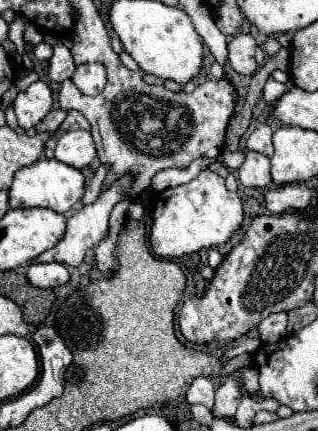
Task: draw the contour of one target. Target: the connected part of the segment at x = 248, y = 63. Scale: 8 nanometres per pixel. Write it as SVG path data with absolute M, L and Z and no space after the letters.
M240 33L236 37L230 39L228 43L228 61L232 65L232 69L240 75L252 75L256 71L256 61L254 61L254 49L256 49L256 41L252 35Z

